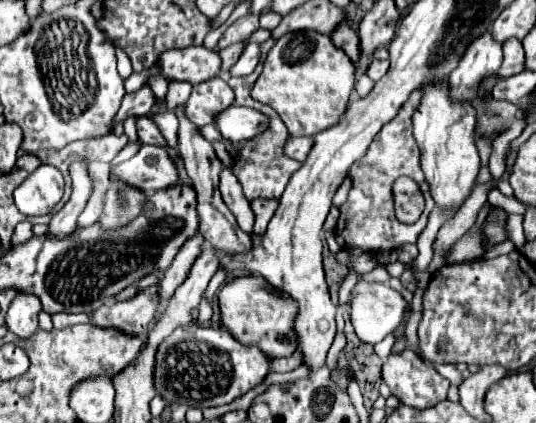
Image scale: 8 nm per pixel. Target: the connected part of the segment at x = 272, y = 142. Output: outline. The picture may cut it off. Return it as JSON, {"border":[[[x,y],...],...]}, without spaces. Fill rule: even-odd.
{"border":[[[259,63],[251,75],[239,77],[239,79],[229,79],[229,87],[235,91],[235,105],[253,107],[269,117],[269,127],[265,129],[265,133],[261,133],[261,137],[253,137],[253,139],[245,141],[243,145],[237,147],[237,153],[231,155],[231,159],[233,159],[231,171],[235,173],[237,181],[243,187],[243,193],[249,201],[255,201],[255,199],[275,199],[277,201],[281,197],[289,177],[299,169],[299,161],[285,157],[285,137],[289,137],[289,133],[287,133],[287,127],[281,121],[281,117],[277,113],[273,113],[273,109],[269,109],[267,105],[261,105],[255,99],[251,99],[251,95],[249,95],[251,87],[257,81],[257,77],[261,75],[261,71],[263,71],[263,65]]]}

